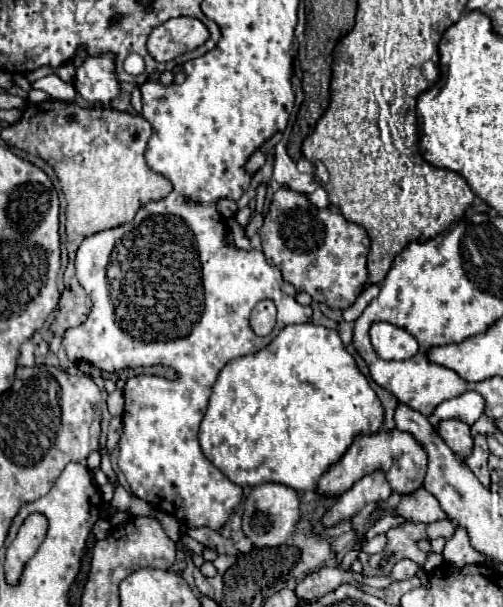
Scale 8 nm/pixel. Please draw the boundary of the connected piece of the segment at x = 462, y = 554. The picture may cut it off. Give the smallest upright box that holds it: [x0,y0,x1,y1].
[444,527,486,567]

